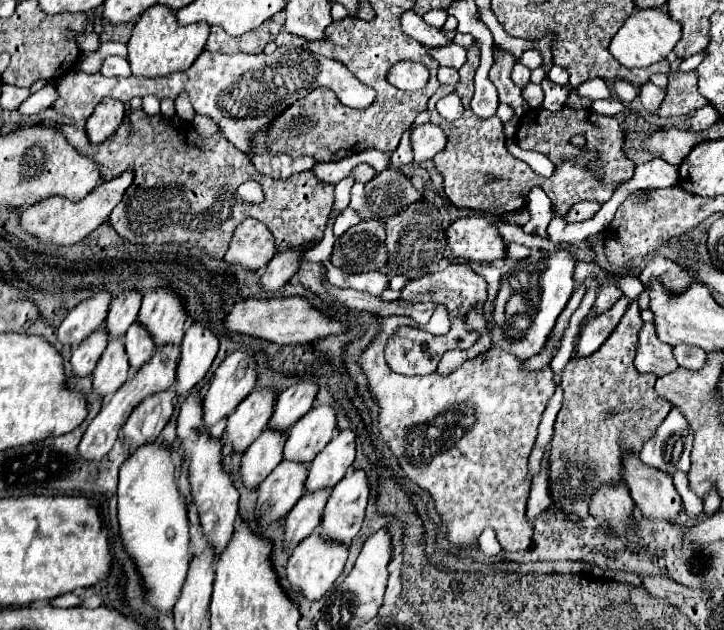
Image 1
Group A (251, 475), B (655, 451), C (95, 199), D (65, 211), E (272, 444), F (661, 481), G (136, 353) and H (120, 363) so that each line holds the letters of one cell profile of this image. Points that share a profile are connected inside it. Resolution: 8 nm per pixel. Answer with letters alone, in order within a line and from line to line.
A E
B
C D
F
G
H

